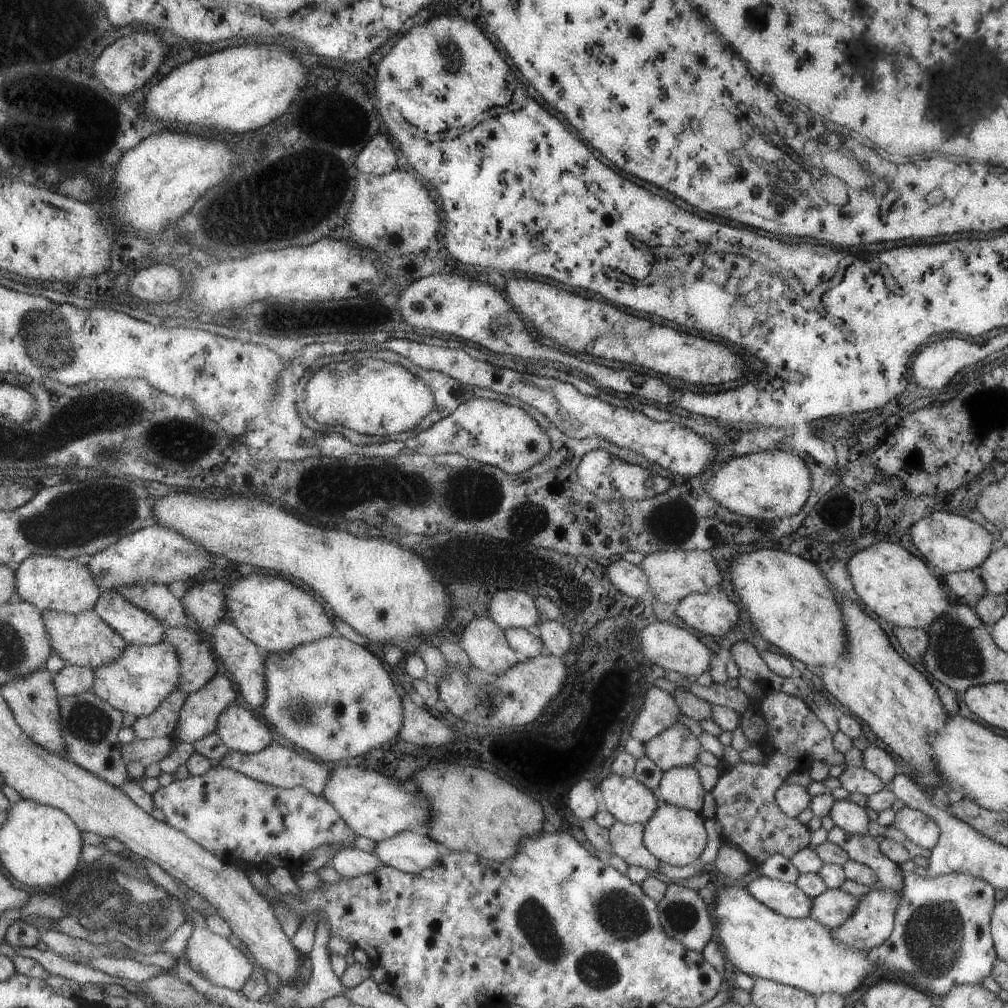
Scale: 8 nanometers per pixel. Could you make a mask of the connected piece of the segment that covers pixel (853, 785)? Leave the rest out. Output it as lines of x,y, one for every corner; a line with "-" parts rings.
844,765
843,768
833,783
849,793
859,793
868,797
885,788
882,780
875,776
875,773
869,772
862,766

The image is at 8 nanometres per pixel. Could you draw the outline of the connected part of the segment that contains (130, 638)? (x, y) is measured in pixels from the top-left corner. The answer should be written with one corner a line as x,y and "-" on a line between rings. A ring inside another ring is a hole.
105,591
94,608
130,645
156,645
166,640
166,626
153,613
127,600
119,591

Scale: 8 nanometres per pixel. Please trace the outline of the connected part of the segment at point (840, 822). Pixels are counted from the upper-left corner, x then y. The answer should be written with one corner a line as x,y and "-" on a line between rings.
848,798
834,800
827,814
835,826
844,830
848,835
867,833
867,814
863,807
851,802

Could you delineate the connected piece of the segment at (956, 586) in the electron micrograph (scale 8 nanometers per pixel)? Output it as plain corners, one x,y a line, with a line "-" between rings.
972,570
958,573
942,573
942,582
954,601
975,602
986,593
984,582

